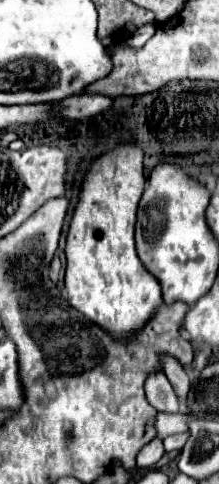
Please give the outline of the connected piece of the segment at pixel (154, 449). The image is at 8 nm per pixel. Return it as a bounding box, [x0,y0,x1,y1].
[137,440,163,468]

